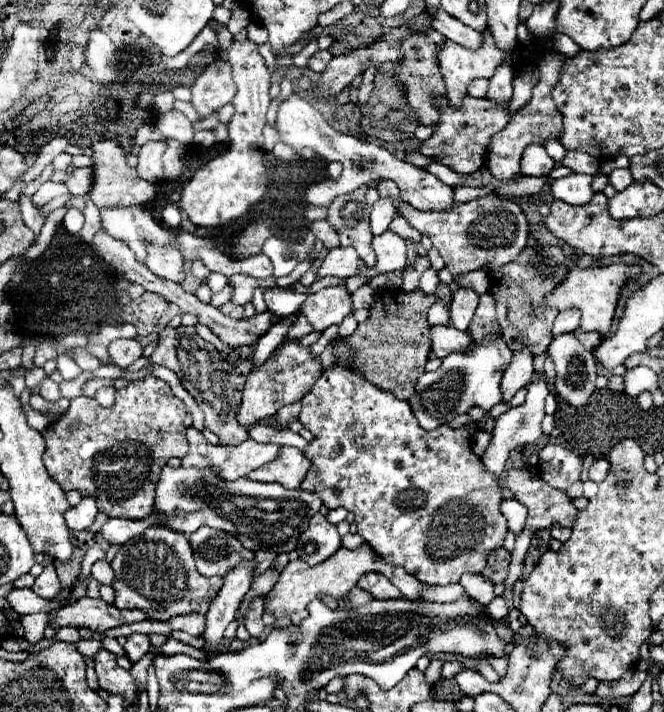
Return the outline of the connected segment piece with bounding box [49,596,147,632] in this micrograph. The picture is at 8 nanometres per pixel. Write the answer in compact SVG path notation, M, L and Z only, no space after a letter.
M79 598L77 602L65 604L59 610L49 612L49 626L53 628L63 628L63 626L73 626L73 628L89 628L93 632L103 632L121 624L131 624L131 622L141 622L147 620L143 612L119 612L115 606L105 604L101 598Z

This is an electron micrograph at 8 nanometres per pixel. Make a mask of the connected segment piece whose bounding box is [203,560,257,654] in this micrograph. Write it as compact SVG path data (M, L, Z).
M241 560L227 576L223 578L225 584L211 602L211 608L207 612L207 628L205 628L205 652L211 654L215 648L219 648L223 640L223 632L231 620L235 620L235 610L239 608L243 596L249 592L249 586L253 582L257 562L255 560Z

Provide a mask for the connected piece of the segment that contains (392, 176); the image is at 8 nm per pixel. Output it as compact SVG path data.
M291 94L287 100L283 100L279 104L275 128L281 136L281 140L289 142L295 150L309 146L321 158L339 160L343 164L343 172L341 172L339 180L325 180L325 182L319 182L307 190L305 200L311 206L329 206L333 202L333 198L337 198L341 194L349 194L349 192L353 192L353 190L357 190L357 188L361 188L373 180L393 180L401 190L401 198L417 210L441 212L441 210L453 208L453 188L451 186L444 184L425 169L401 160L393 152L389 152L389 150L385 150L373 142L363 142L357 136L333 130L327 124L327 120L323 118L323 114L309 100L301 98L299 94Z

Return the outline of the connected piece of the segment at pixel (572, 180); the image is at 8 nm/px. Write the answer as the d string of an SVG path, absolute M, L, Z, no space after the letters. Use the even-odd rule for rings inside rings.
M569 174L565 178L553 180L553 196L573 206L589 204L595 194L595 190L591 188L591 180L593 178L589 174Z

